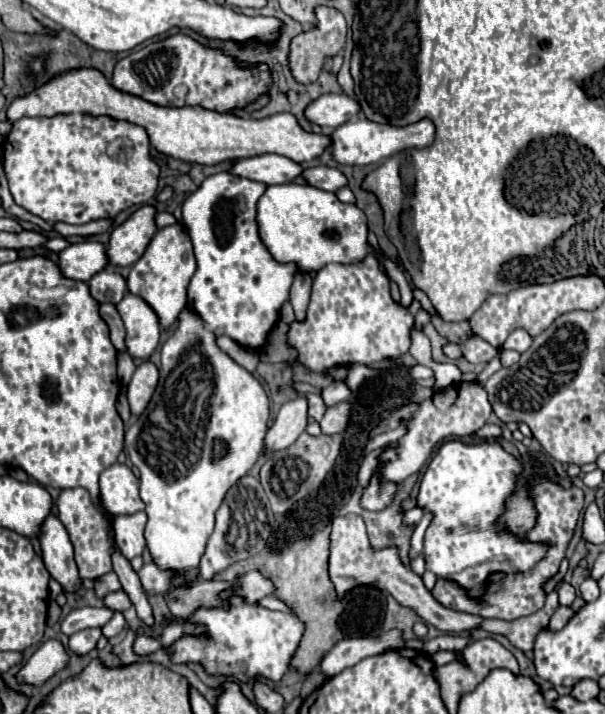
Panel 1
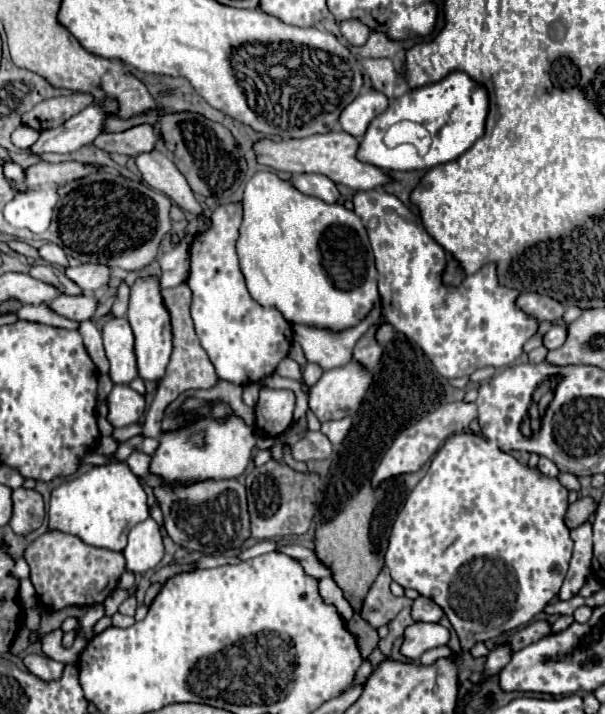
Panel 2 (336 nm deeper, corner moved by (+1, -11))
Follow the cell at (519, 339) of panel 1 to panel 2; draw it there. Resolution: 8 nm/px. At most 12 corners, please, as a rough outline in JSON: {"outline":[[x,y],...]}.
{"outline":[[551,326],[543,346],[555,350],[565,342],[565,328]]}

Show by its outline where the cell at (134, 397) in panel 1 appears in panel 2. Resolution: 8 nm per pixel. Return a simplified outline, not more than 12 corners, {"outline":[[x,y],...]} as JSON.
{"outline":[[125,384],[109,394],[109,422],[133,424],[145,412],[145,396]]}

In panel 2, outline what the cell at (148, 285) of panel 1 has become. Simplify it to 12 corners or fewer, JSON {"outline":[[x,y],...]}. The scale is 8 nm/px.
{"outline":[[159,278],[133,282],[127,320],[143,380],[161,380],[171,356]]}

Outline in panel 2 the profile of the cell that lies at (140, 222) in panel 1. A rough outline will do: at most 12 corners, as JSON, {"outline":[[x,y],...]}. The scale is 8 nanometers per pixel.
{"outline":[[79,264],[65,274],[83,290],[109,284],[107,264]]}

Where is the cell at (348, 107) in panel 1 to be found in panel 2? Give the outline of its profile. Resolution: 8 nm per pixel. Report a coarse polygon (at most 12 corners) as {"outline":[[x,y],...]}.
{"outline":[[381,92],[359,94],[343,108],[339,124],[361,138],[389,106]]}

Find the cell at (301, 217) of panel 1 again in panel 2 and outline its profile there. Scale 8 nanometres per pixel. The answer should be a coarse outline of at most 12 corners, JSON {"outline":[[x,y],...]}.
{"outline":[[273,172],[245,186],[253,300],[343,330],[379,300],[361,218]]}

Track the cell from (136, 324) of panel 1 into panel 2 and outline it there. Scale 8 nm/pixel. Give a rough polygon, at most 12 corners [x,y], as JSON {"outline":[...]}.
{"outline":[[127,318],[103,326],[113,384],[137,372],[135,336]]}

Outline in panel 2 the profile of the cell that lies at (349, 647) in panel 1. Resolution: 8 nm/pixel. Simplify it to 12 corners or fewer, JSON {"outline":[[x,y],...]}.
{"outline":[[413,622],[399,652],[411,660],[449,642],[441,624]]}

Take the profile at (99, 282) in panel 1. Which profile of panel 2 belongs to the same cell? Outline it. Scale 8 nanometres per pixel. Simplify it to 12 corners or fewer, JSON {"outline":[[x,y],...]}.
{"outline":[[93,294],[57,296],[49,306],[61,316],[83,322],[97,312]]}

